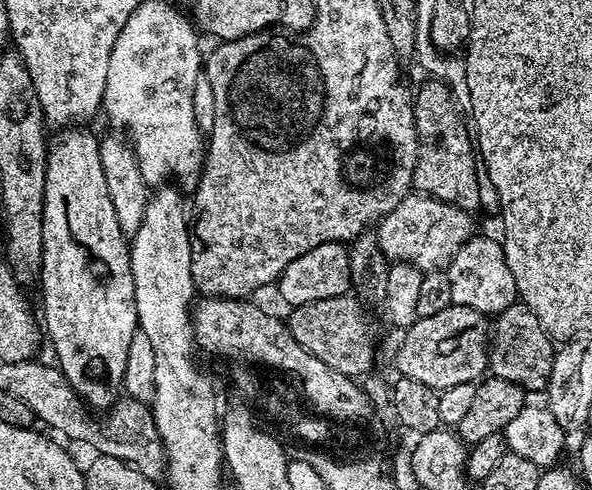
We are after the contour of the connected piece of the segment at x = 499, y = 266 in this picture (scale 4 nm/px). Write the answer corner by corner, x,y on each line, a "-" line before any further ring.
472,236
455,253
451,264
445,269
448,275
451,304
461,307
473,307
484,315
498,315
505,307
516,304
515,280
509,263
505,263
502,244
491,237

